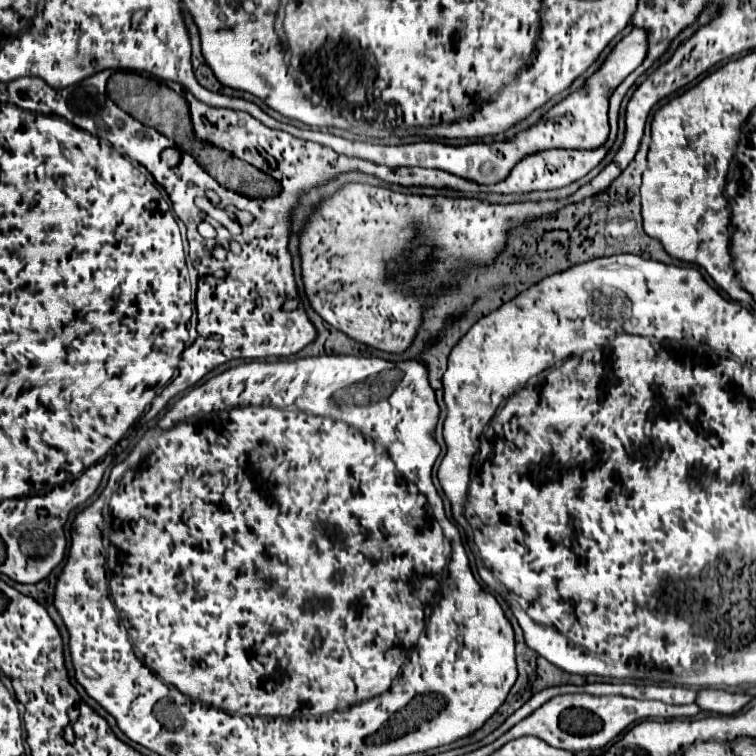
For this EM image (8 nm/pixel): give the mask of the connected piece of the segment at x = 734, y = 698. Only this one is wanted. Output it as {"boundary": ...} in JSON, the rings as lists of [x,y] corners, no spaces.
{"boundary":[[[700,690],[696,704],[708,712],[716,714],[736,714],[750,702],[748,694],[732,694],[726,690]]]}

